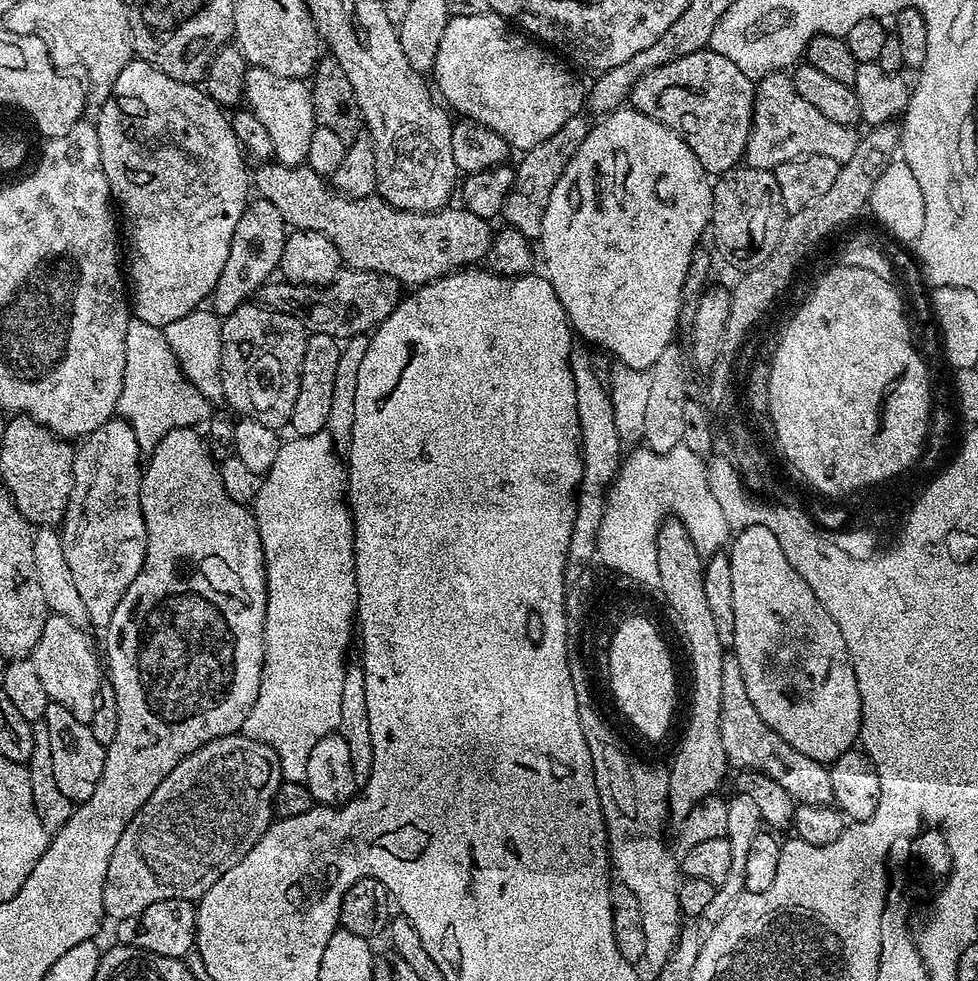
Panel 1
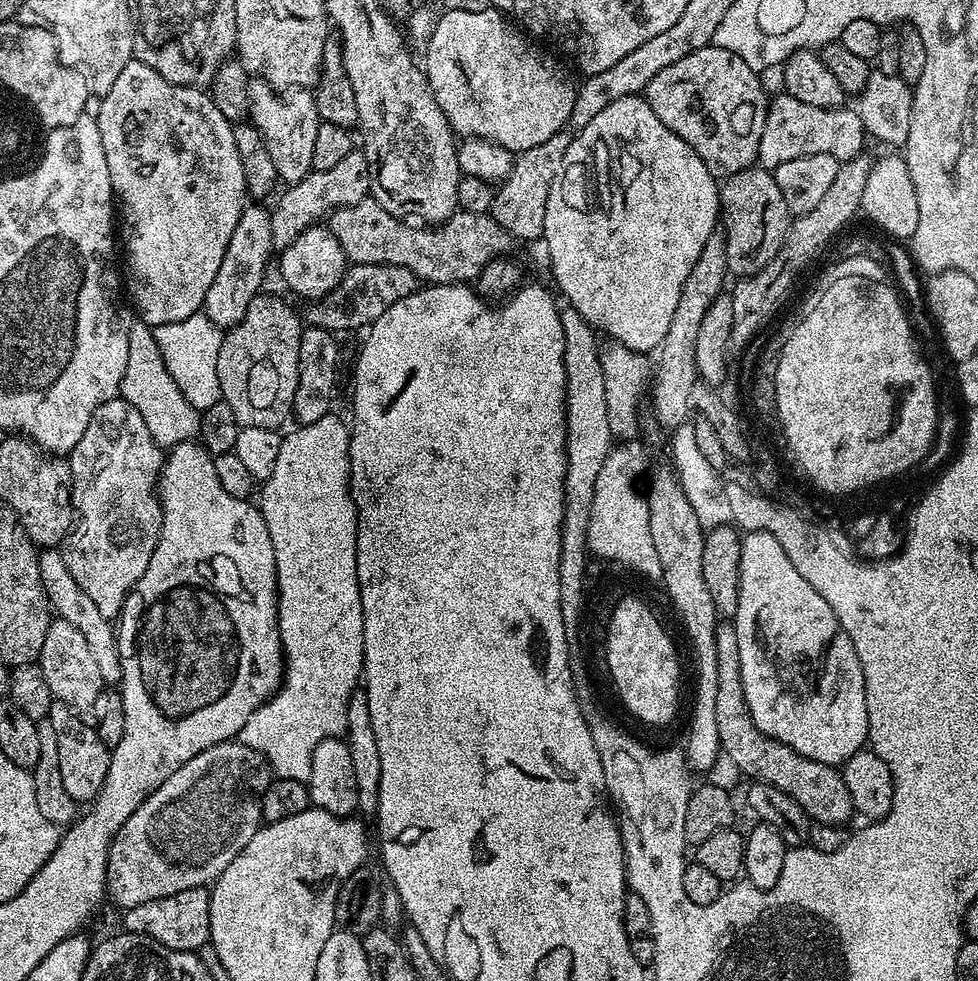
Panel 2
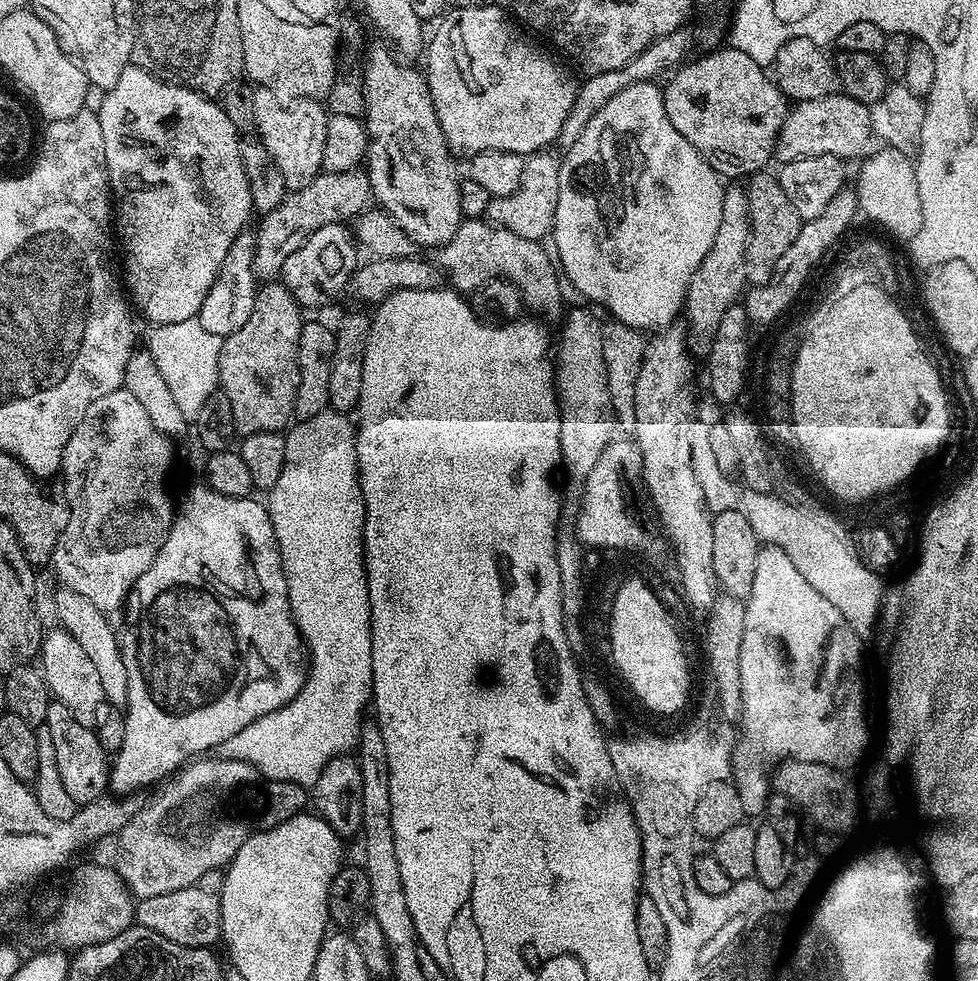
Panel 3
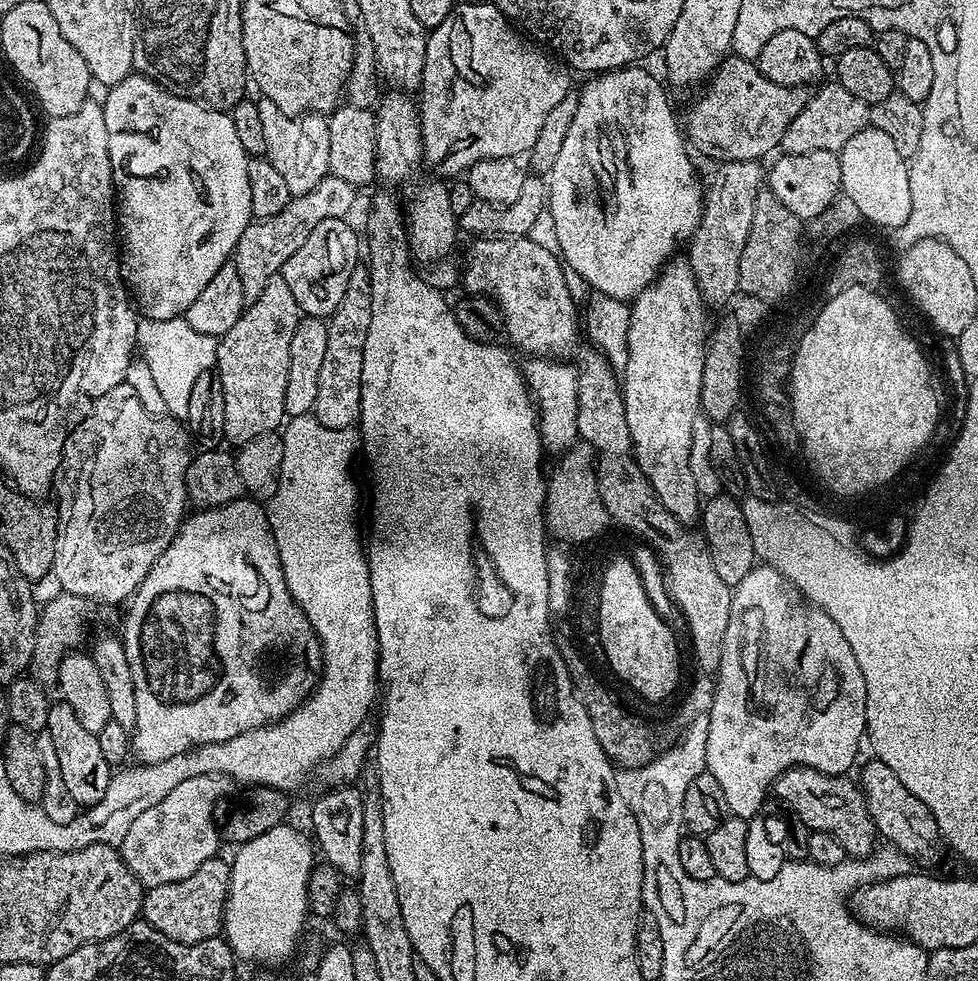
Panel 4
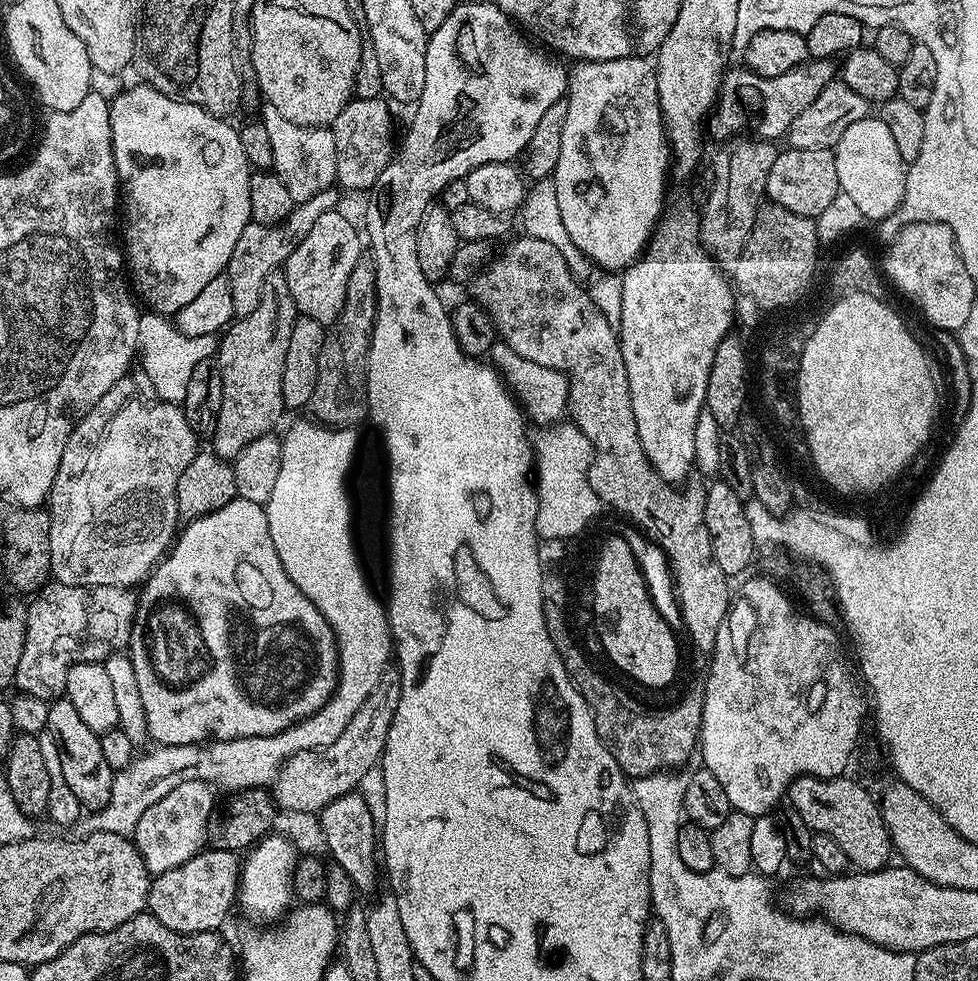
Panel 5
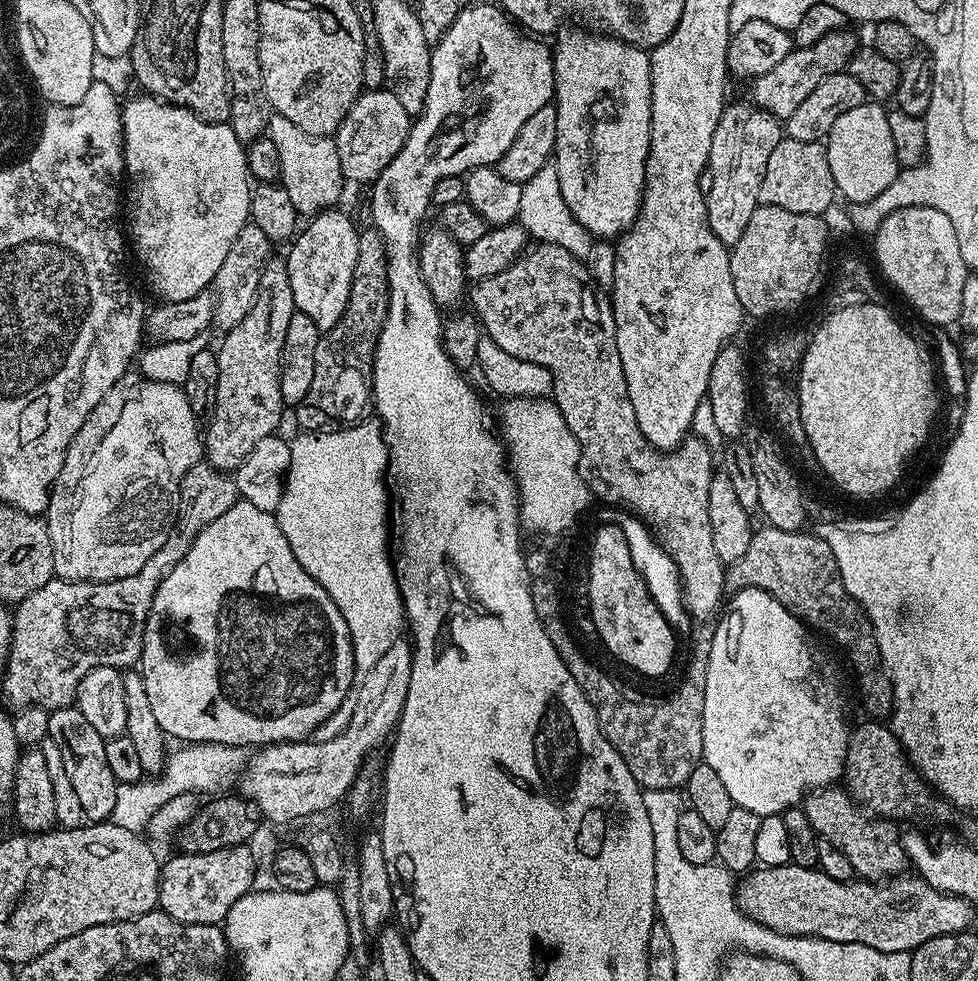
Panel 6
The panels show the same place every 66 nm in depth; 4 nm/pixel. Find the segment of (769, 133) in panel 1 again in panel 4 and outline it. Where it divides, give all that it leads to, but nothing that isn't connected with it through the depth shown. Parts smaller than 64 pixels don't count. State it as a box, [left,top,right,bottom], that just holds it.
[779,82,870,156]

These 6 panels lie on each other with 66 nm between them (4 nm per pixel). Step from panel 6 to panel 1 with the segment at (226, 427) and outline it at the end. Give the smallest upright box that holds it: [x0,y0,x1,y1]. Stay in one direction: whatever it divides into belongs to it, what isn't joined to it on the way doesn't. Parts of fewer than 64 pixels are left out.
[220,302,309,429]

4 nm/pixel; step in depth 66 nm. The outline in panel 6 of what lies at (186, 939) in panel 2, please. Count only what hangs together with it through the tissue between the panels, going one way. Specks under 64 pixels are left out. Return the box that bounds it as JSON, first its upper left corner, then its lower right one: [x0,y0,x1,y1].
[156,844,256,925]

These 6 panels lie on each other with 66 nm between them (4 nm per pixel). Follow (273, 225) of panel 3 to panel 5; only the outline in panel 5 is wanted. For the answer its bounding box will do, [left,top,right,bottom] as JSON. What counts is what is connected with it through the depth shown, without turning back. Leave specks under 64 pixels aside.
[226,190,341,317]

